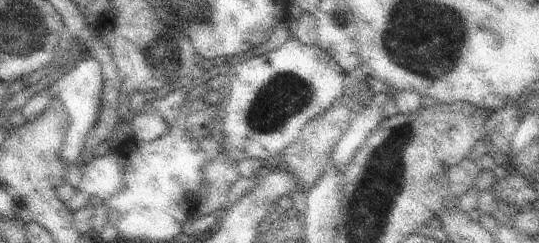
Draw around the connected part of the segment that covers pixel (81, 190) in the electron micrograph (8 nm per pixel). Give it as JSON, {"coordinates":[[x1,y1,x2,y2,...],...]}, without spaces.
{"coordinates":[[115,149,109,155,93,157,89,161,89,165,85,165,85,169,81,173,83,173,83,179,73,189,73,197,65,201,65,205,71,207,71,211,79,209,81,205,87,205,91,197,95,201,103,203,111,195,121,193,121,189,125,187,123,171,119,167,119,159,117,159]]}

